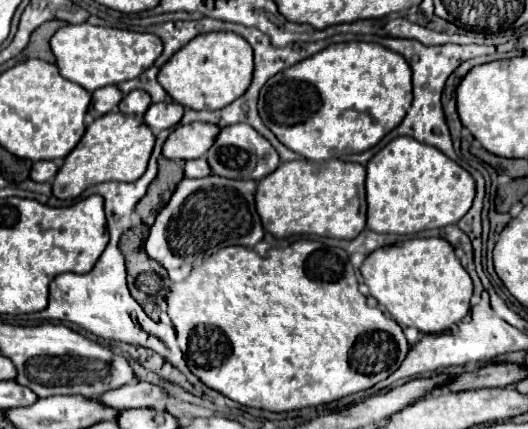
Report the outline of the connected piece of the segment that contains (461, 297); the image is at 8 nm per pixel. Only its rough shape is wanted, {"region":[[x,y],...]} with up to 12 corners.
{"region":[[444,238],[378,248],[360,272],[400,326],[440,334],[472,280]]}

